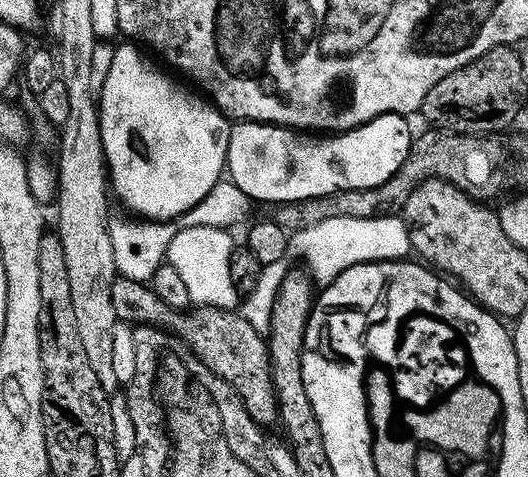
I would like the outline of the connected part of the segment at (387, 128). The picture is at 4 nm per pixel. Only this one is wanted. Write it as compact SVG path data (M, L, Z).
M384 113L359 128L332 135L310 135L263 121L237 121L230 128L226 170L235 187L239 187L250 200L265 201L270 205L311 199L340 189L370 189L386 182L399 171L403 159L407 159L415 136L414 130L409 130L409 121L408 116L400 113Z

